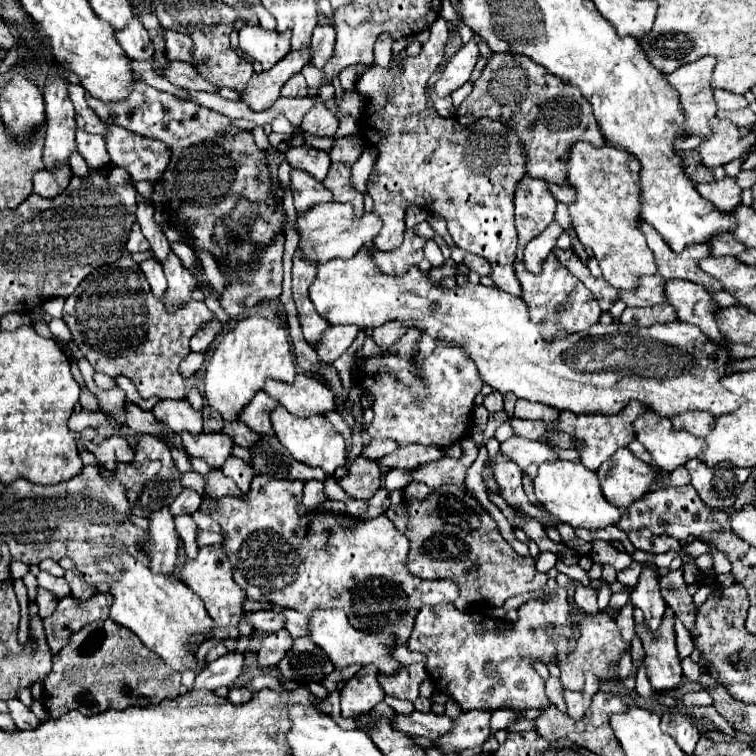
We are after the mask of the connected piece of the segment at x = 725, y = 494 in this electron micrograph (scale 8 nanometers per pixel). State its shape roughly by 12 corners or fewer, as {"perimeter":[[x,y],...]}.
{"perimeter":[[688,460],[700,498],[728,510],[748,470]]}

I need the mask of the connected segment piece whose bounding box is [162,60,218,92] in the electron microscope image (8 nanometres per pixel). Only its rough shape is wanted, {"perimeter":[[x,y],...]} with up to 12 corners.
{"perimeter":[[166,60],[162,76],[190,90],[218,92],[188,62]]}

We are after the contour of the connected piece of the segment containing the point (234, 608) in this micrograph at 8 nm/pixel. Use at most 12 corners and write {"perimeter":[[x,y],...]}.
{"perimeter":[[222,546],[200,548],[178,576],[204,600],[212,638],[238,638],[246,594]]}

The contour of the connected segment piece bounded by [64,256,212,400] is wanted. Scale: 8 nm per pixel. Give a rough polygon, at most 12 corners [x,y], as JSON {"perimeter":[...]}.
{"perimeter":[[130,256],[92,270],[64,322],[92,368],[186,398],[212,314],[168,314]]}

